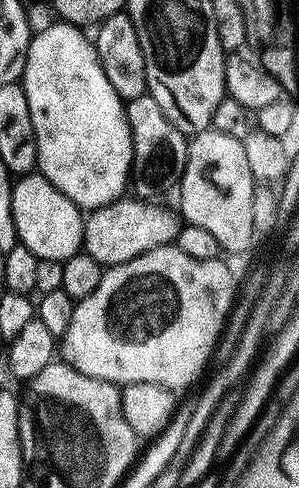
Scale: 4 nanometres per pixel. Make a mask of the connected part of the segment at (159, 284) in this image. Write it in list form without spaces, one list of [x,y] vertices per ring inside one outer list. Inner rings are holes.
[[[172,244],[161,248],[153,248],[125,264],[106,267],[101,276],[101,284],[97,284],[97,288],[93,292],[89,292],[89,296],[76,301],[73,320],[69,320],[69,328],[64,332],[61,339],[62,361],[85,376],[93,376],[97,380],[105,380],[116,384],[144,382],[145,384],[164,386],[166,390],[172,392],[180,392],[179,390],[185,389],[186,386],[193,385],[202,376],[207,361],[209,363],[212,361],[216,343],[220,341],[220,335],[227,323],[227,315],[236,300],[237,283],[235,284],[235,278],[231,275],[230,268],[223,261],[222,257],[213,260],[193,260],[193,256],[185,256],[185,252],[181,252],[178,246]]]

